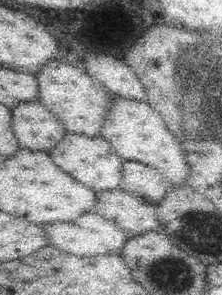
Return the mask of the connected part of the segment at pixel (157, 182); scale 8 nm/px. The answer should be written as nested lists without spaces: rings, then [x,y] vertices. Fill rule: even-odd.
[[[124,162],[122,166],[124,170],[123,180],[121,183],[121,189],[138,197],[147,198],[148,189],[150,188],[150,202],[164,199],[164,188],[162,188],[162,176],[158,170],[150,168],[150,166],[144,166],[140,162]],[[162,194],[162,196],[160,196]]]

